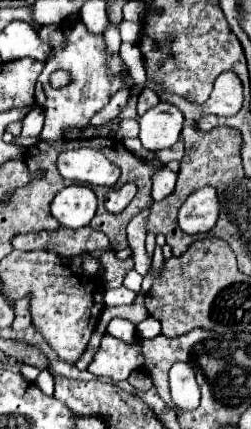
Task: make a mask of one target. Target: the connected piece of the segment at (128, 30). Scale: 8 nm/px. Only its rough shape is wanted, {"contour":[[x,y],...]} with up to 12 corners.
{"contour":[[123,20],[119,24],[122,41],[137,43],[142,24]]}

